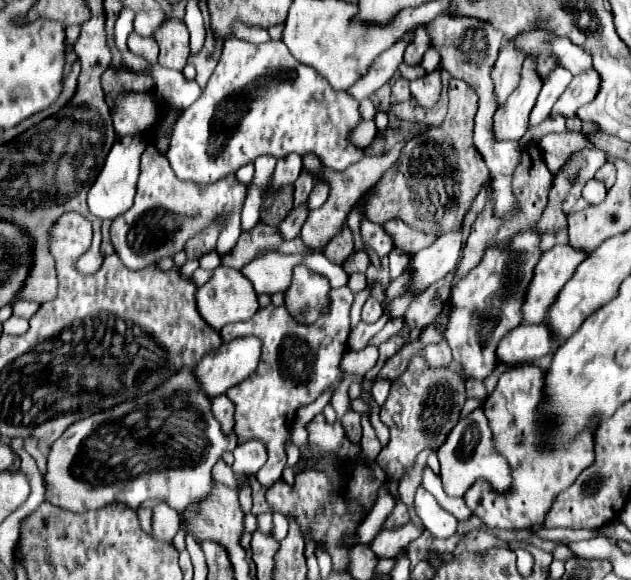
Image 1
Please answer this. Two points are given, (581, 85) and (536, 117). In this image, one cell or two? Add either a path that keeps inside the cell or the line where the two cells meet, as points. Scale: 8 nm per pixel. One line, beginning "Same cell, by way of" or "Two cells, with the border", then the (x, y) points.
Two cells, with the border (554, 112), (555, 103), (570, 85), (573, 75)

